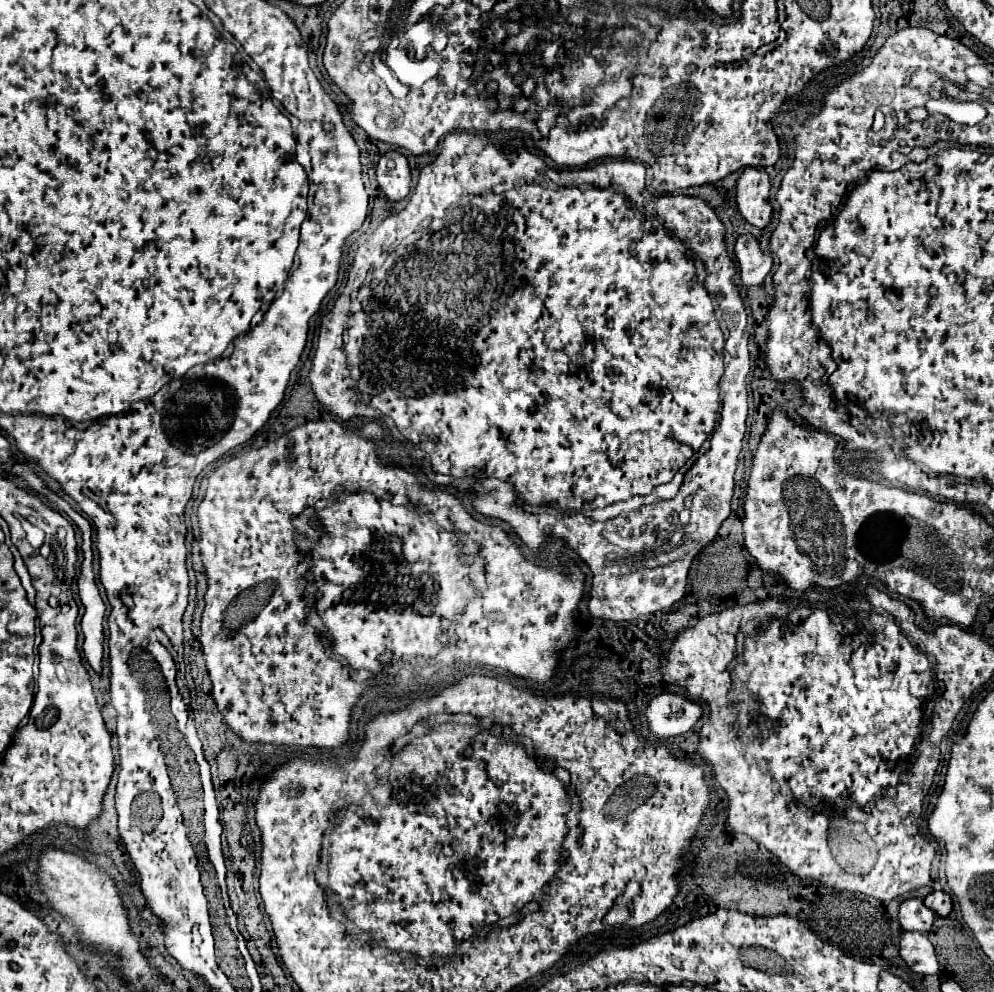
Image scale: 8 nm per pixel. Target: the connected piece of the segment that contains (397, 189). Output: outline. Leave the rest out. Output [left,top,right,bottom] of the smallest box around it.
[376,151,410,201]

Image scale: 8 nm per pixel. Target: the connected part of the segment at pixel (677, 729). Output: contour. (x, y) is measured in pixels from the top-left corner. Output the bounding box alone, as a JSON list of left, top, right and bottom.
[646,693,702,737]

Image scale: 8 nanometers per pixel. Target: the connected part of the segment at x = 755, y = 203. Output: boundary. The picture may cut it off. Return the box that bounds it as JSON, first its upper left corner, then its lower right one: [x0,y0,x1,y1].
[736,167,772,229]

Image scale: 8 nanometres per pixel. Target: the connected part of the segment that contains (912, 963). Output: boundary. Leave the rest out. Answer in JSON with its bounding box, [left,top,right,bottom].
[900,931,940,975]

